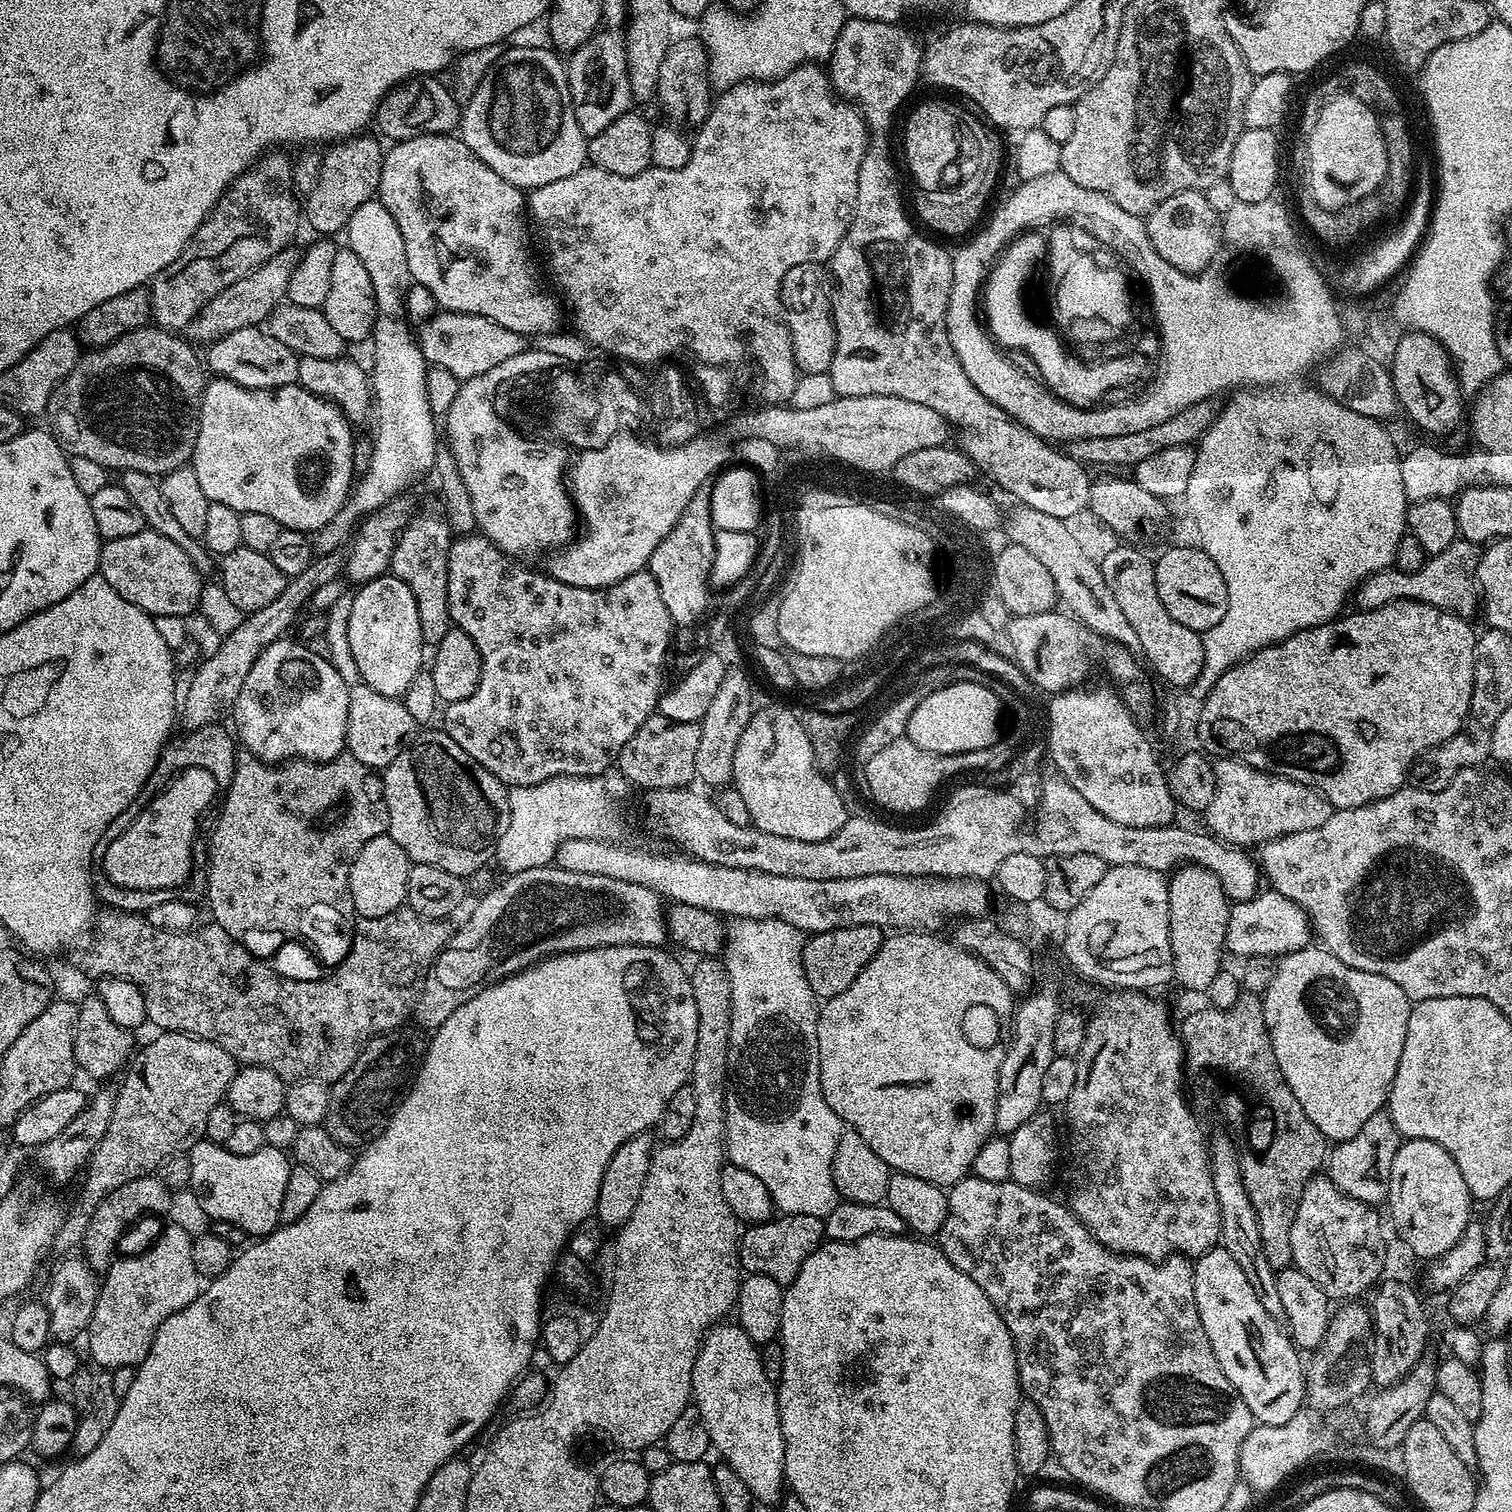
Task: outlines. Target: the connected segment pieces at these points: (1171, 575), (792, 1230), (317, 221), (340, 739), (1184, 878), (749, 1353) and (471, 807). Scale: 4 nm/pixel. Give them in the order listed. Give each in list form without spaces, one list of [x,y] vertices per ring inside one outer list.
[[[1199,546],[1193,548],[1168,548],[1160,557],[1155,557],[1156,565],[1156,585],[1158,586],[1158,598],[1162,598],[1162,606],[1166,606],[1166,614],[1174,618],[1174,622],[1182,622],[1190,630],[1203,634],[1222,618],[1226,618],[1226,606],[1228,605],[1228,595],[1226,594],[1226,582],[1222,582],[1222,570],[1214,566],[1214,558],[1206,554]]]
[[[810,1214],[777,1215],[762,1224],[753,1224],[743,1229],[740,1237],[740,1266],[745,1273],[766,1275],[783,1286],[798,1278],[802,1262],[825,1243],[824,1222],[821,1217]]]
[[[361,134],[333,143],[329,147],[332,149],[325,154],[324,161],[320,164],[320,173],[316,176],[316,185],[308,196],[308,208],[306,204],[306,224],[309,224],[316,234],[343,233],[354,210],[358,210],[358,206],[379,193],[385,149],[380,148],[381,141],[375,135],[368,135]]]
[[[281,638],[272,642],[263,653],[257,658],[250,672],[246,676],[246,680],[242,684],[237,700],[232,704],[230,716],[236,719],[235,735],[238,737],[239,743],[243,745],[247,751],[252,752],[262,760],[269,762],[283,762],[290,759],[297,760],[333,760],[335,756],[341,755],[345,751],[346,741],[348,738],[348,689],[350,687],[346,682],[342,682],[338,670],[334,670],[334,666],[329,662],[327,655],[311,652],[304,644],[299,644],[296,640],[288,640],[289,638]]]
[[[1185,862],[1167,877],[1168,882],[1168,921],[1170,922],[1170,954],[1172,955],[1172,975],[1175,983],[1188,988],[1189,993],[1207,992],[1214,976],[1222,969],[1220,959],[1226,956],[1224,939],[1228,929],[1228,919],[1232,913],[1230,901],[1222,888],[1222,883],[1208,869],[1200,864]]]
[[[721,1322],[708,1329],[700,1352],[696,1355],[692,1371],[692,1400],[702,1414],[706,1430],[712,1439],[712,1448],[720,1451],[719,1459],[729,1464],[738,1478],[750,1486],[753,1501],[760,1504],[779,1504],[786,1492],[784,1479],[784,1435],[780,1425],[780,1406],[776,1403],[777,1385],[766,1378],[766,1370],[760,1361],[760,1348],[748,1337],[739,1323]]]
[[[432,730],[421,731],[411,744],[402,750],[402,754],[398,754],[398,758],[394,758],[394,762],[390,762],[387,768],[383,769],[384,801],[388,807],[387,835],[392,836],[394,842],[398,842],[398,846],[402,846],[402,850],[406,850],[412,864],[438,866],[438,870],[446,870],[455,876],[470,878],[476,871],[489,863],[487,860],[491,861],[496,855],[496,841],[502,831],[502,817],[508,811],[509,789],[498,778],[494,778],[494,774],[490,774],[490,770],[486,770],[478,762],[474,762],[474,758],[470,758],[470,754],[466,754],[466,750],[462,750],[462,746],[458,746],[458,742],[454,742],[454,738],[450,738],[447,732],[443,730],[428,731]]]

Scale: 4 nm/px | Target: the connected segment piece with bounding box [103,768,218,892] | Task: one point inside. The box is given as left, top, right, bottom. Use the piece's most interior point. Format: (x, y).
(155, 852)

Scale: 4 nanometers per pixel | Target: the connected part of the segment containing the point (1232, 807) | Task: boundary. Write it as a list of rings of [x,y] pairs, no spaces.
[[[1220,758],[1213,763],[1212,770],[1216,779],[1214,800],[1204,809],[1202,819],[1208,823],[1207,831],[1226,844],[1259,846],[1295,832],[1314,830],[1333,814],[1332,805],[1315,788],[1308,788],[1285,776],[1259,772],[1242,760]]]

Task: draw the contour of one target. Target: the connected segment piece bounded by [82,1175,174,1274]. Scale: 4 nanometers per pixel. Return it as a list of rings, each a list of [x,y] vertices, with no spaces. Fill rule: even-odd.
[[[155,1175],[143,1176],[134,1182],[126,1182],[118,1186],[101,1202],[94,1210],[90,1222],[86,1226],[86,1238],[82,1245],[82,1252],[90,1261],[92,1271],[97,1274],[107,1273],[114,1263],[117,1255],[116,1243],[124,1236],[124,1231],[135,1222],[139,1216],[144,1216],[147,1212],[160,1212],[167,1214],[171,1206],[173,1189],[168,1188]]]

